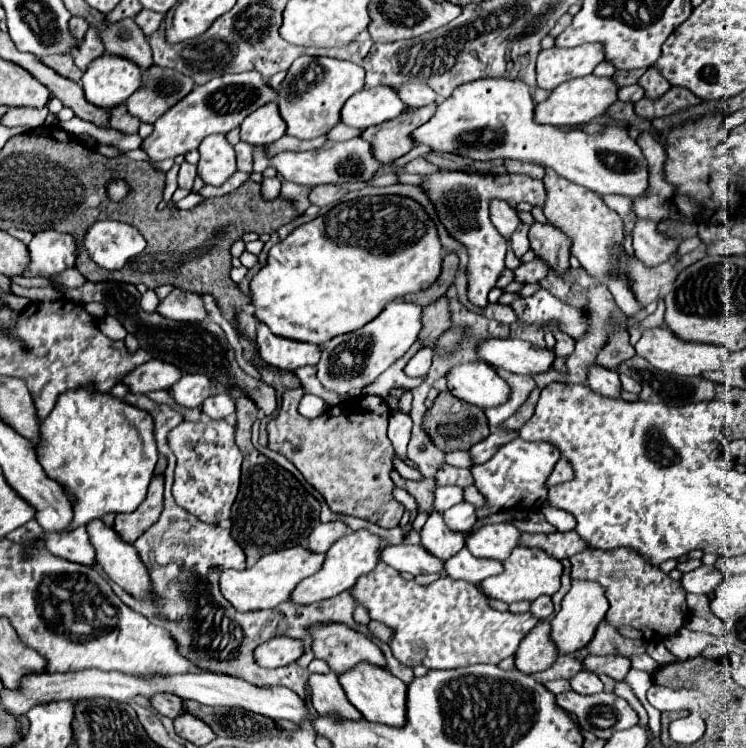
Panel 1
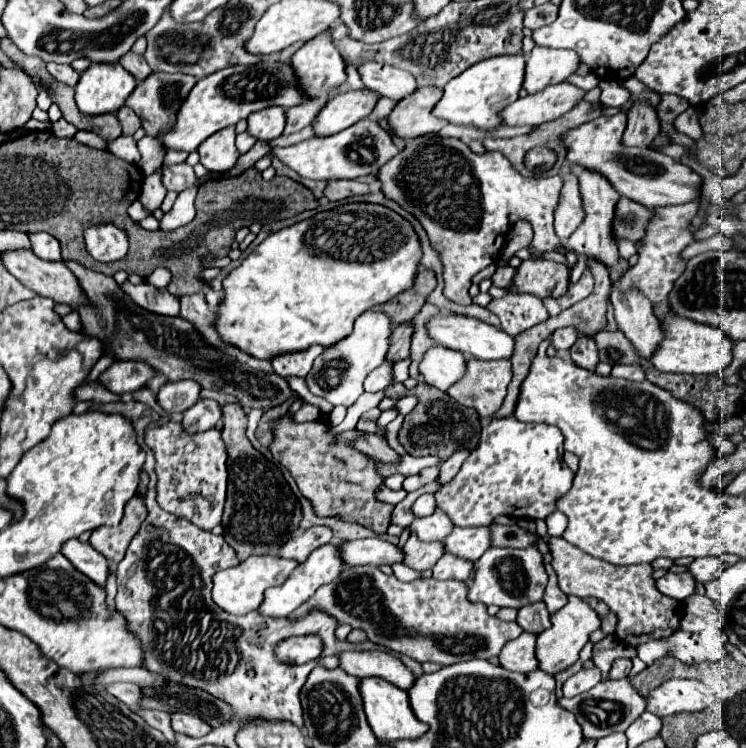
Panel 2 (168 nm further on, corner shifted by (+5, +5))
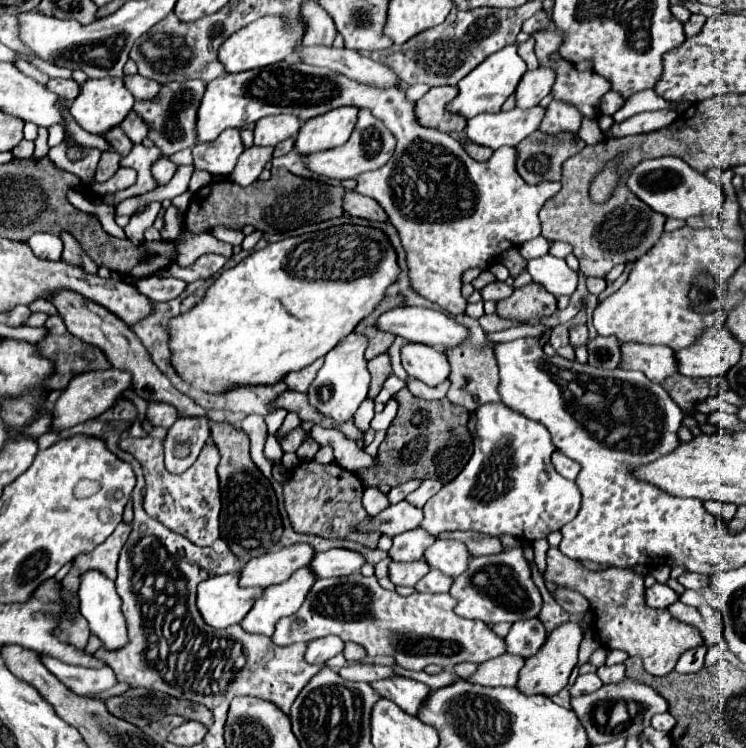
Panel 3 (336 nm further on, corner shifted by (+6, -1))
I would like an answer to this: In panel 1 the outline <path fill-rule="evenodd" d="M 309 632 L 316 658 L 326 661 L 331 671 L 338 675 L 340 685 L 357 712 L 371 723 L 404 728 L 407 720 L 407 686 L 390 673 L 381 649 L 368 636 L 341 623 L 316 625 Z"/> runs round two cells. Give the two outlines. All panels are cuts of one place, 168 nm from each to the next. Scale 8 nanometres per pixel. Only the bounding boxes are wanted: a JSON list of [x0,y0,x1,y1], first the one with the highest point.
[[309,623,387,673],[338,663,407,728]]

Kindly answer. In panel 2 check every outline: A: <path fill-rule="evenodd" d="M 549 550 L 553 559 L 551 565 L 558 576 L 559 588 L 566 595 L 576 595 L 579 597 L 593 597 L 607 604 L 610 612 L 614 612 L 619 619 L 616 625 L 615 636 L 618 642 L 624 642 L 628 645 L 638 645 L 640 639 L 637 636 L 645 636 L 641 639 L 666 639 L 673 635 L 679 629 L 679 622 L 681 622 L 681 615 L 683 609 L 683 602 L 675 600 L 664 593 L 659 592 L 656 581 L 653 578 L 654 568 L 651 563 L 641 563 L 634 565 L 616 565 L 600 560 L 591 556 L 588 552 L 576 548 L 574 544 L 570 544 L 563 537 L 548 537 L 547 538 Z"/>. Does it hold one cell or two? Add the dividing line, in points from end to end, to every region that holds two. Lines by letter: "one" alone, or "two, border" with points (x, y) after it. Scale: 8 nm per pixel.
A: one

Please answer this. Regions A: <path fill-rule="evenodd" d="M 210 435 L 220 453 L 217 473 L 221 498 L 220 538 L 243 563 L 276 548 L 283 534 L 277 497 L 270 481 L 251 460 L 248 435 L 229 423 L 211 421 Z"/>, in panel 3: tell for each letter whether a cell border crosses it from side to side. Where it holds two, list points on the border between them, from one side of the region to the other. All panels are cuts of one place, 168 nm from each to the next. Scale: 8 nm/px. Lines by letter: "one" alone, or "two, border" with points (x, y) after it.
A: one

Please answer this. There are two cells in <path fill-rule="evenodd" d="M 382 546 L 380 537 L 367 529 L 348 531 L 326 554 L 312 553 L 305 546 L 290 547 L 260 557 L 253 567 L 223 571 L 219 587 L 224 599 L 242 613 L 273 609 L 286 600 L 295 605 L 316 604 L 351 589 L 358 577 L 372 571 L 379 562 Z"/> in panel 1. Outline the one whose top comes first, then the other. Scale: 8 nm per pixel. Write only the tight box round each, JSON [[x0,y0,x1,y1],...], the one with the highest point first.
[[289,529,383,605],[219,546,325,613]]

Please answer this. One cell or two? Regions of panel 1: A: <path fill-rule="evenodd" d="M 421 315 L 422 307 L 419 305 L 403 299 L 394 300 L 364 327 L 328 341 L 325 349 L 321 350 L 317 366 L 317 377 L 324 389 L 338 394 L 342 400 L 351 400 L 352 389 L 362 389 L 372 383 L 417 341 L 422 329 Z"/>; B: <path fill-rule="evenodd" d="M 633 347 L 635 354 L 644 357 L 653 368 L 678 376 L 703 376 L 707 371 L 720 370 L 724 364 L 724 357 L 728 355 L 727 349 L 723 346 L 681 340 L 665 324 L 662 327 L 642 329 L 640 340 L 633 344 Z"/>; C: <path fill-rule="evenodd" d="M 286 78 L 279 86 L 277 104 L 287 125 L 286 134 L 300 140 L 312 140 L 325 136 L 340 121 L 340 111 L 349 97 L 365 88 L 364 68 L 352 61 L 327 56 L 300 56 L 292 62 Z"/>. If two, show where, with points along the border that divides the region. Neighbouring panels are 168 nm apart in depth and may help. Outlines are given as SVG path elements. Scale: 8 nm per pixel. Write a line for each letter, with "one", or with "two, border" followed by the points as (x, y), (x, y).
A: one
B: one
C: one

